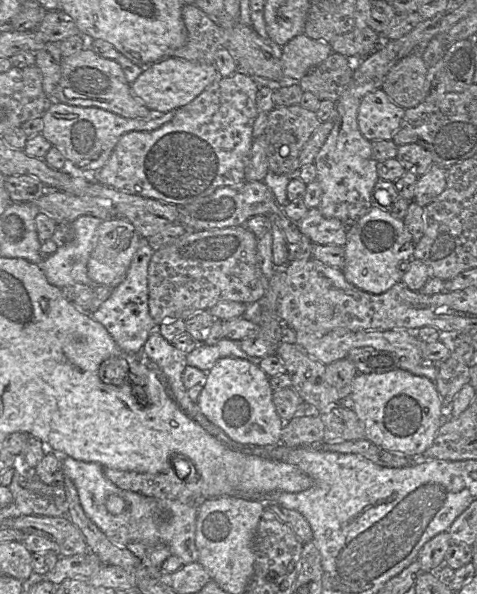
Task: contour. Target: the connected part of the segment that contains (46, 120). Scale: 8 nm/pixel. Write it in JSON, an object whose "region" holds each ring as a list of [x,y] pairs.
{"region":[[[53,101],[41,117],[43,126],[40,134],[53,147],[60,150],[72,170],[81,172],[82,174],[93,174],[106,164],[121,136],[133,131],[147,132],[156,130],[169,122],[173,118],[174,113],[175,111],[170,111],[164,114],[153,114],[148,118],[132,119],[121,117],[97,107],[71,106],[59,101]]]}

